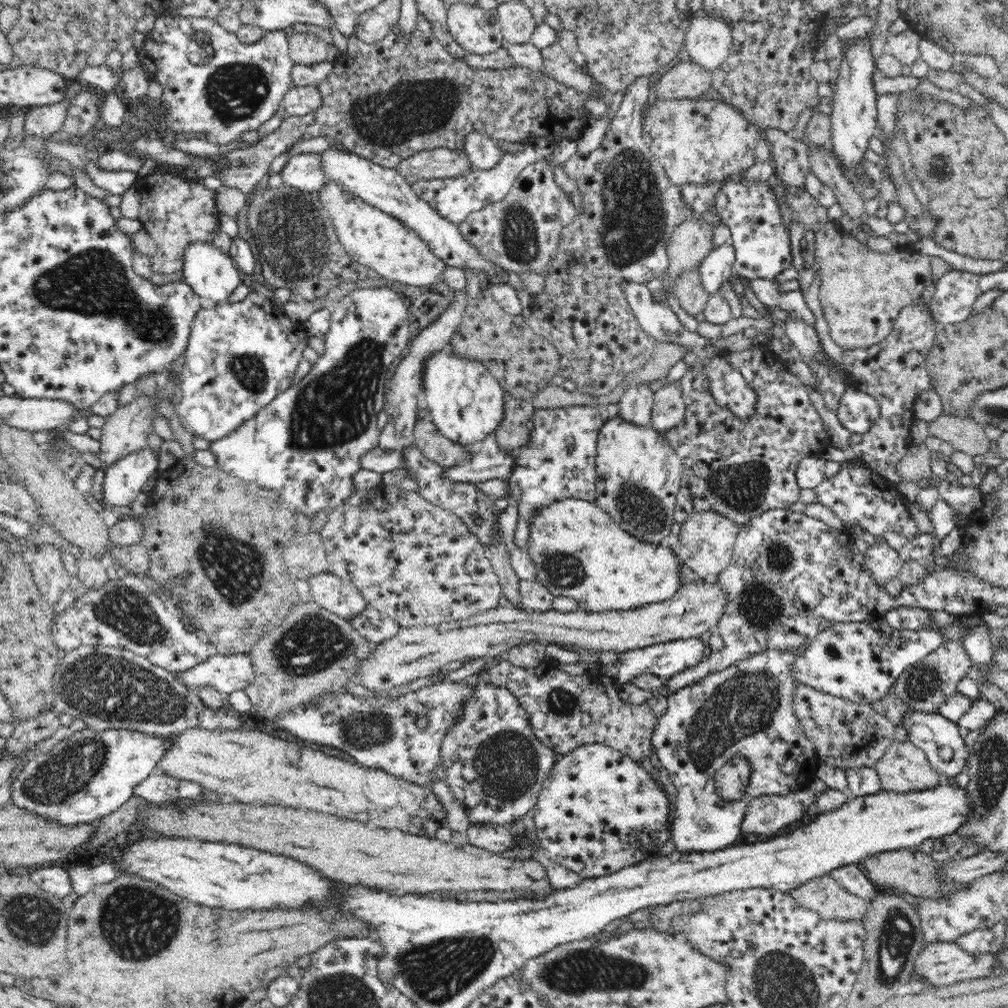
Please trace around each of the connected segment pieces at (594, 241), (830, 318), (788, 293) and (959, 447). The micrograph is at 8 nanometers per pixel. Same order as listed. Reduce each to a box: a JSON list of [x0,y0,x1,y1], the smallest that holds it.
[[527,75,694,398],[814,226,942,350],[749,279,814,325],[929,415,991,458]]

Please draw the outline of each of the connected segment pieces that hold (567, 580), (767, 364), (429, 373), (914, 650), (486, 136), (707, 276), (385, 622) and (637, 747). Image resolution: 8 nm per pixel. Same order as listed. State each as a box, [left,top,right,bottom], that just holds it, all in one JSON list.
[[525,498,680,612],[662,346,833,526],[423,348,505,446],[790,619,945,704],[464,131,504,170],[699,242,735,295],[347,606,401,645],[486,659,659,762]]

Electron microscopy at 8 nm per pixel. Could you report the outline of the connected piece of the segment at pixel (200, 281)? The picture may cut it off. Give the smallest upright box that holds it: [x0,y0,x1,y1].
[183,242,241,302]

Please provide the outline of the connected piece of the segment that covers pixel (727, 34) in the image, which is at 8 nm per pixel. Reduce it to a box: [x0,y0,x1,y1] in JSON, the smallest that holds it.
[683,8,733,70]

